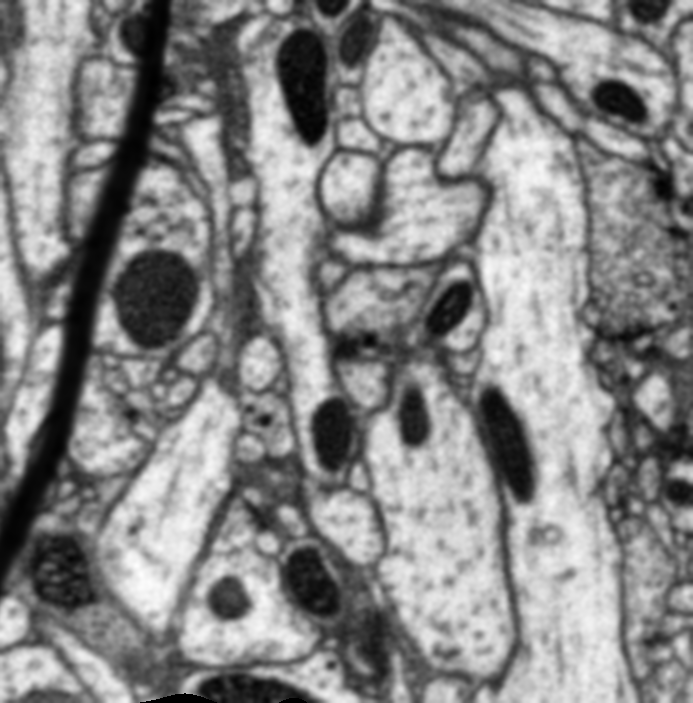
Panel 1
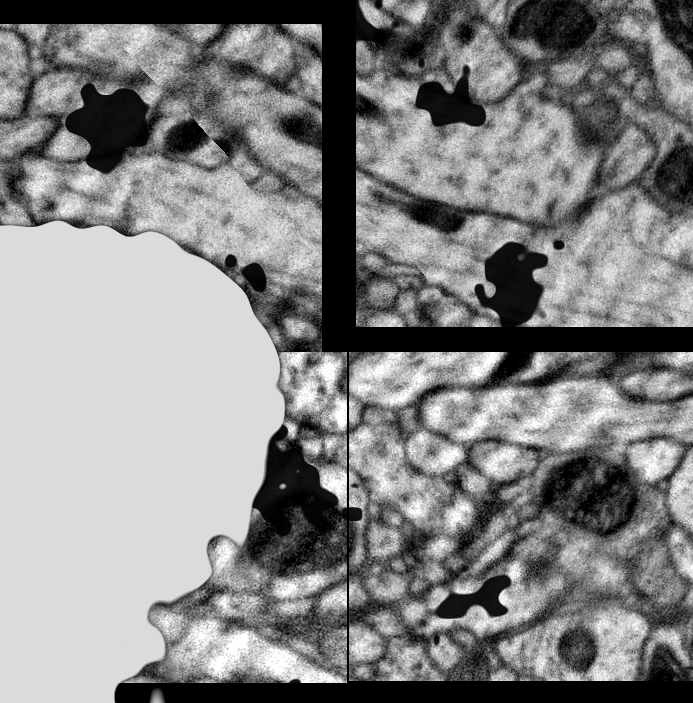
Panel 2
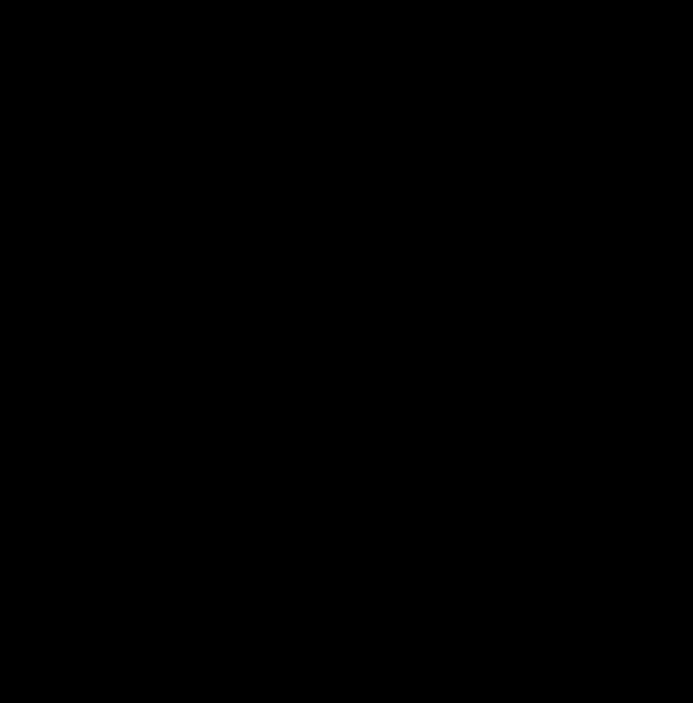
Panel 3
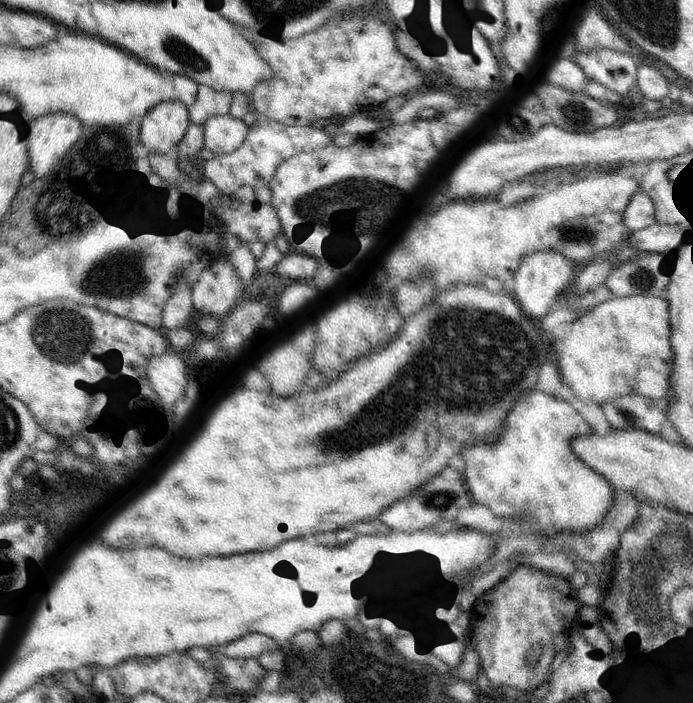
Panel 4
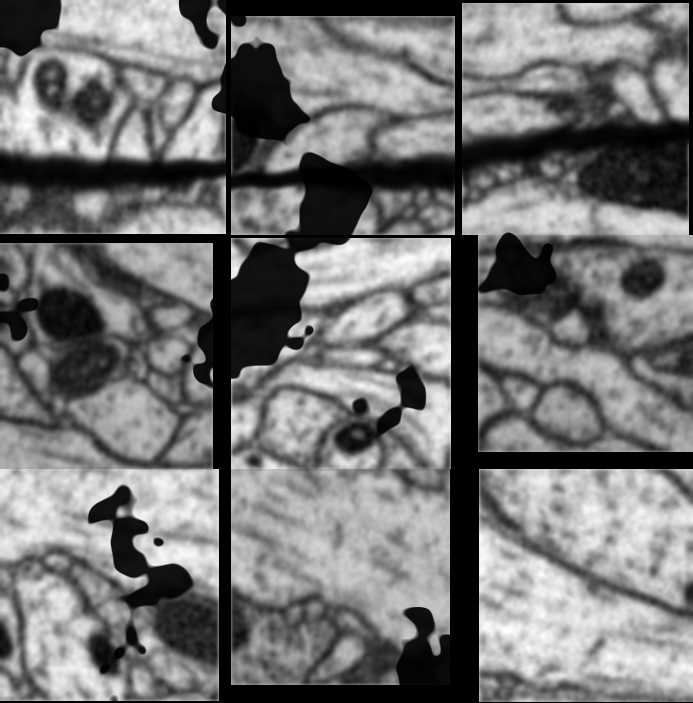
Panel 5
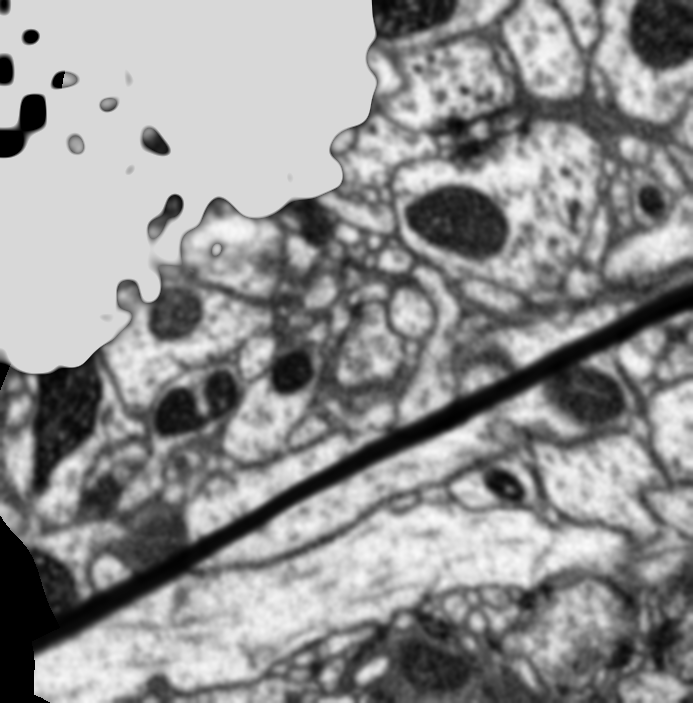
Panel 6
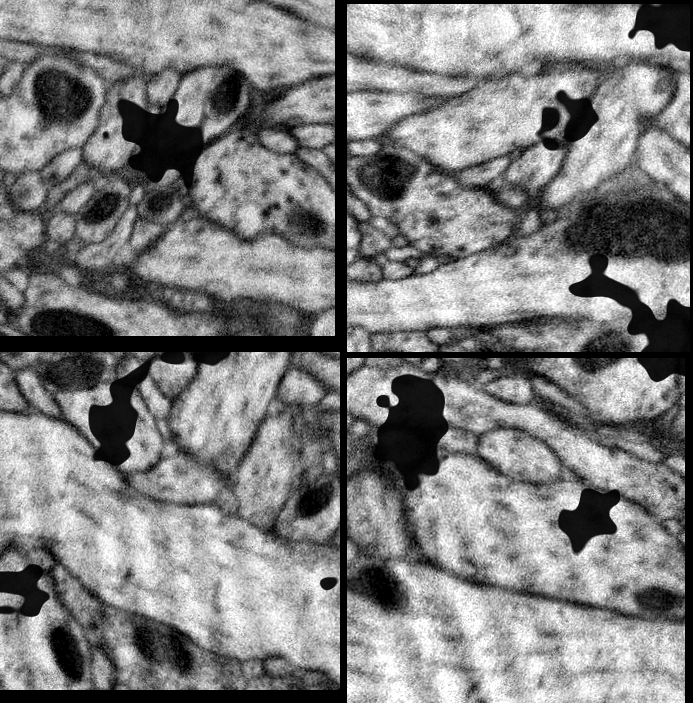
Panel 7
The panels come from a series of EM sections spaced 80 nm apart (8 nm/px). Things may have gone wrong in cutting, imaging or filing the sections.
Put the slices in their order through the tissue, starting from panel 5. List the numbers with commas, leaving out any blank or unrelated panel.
5, 7, 1, 2, 6, 4

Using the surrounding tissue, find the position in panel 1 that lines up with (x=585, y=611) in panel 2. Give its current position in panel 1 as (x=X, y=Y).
(x=185, y=599)

